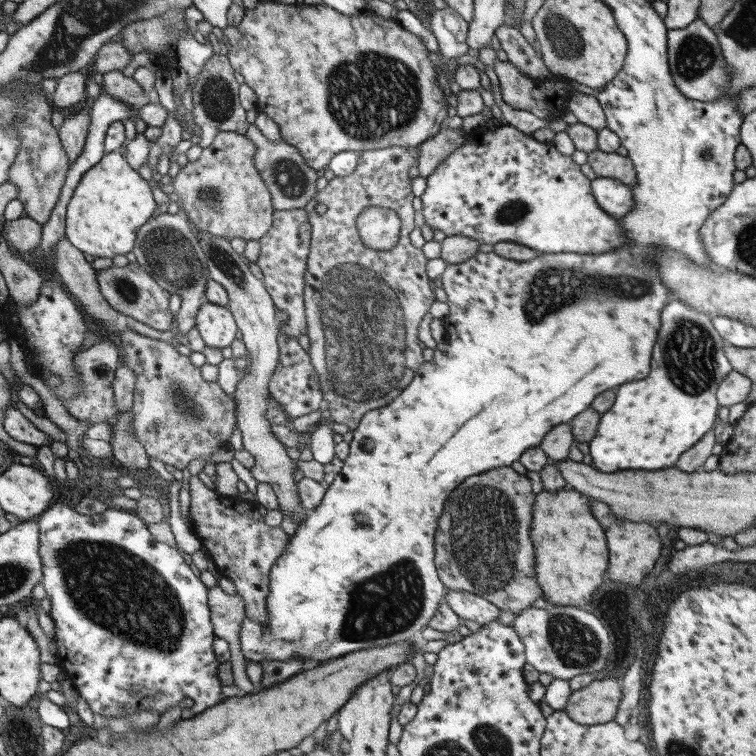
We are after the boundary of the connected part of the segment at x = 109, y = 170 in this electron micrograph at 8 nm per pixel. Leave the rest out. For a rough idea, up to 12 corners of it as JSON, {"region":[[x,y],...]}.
{"region":[[106,153],[70,197],[65,238],[95,258],[133,252],[153,183]]}

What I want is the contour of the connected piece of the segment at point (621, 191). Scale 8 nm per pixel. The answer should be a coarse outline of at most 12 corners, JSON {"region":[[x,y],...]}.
{"region":[[596,177],[591,189],[600,208],[621,217],[633,209],[631,186]]}

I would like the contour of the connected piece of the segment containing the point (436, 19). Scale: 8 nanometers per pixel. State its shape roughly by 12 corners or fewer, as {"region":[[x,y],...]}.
{"region":[[452,7],[429,22],[446,62],[469,54],[469,23]]}

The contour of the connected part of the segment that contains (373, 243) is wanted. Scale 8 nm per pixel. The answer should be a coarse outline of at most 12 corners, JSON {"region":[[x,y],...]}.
{"region":[[384,207],[357,216],[363,243],[392,250],[399,243],[401,220]]}

